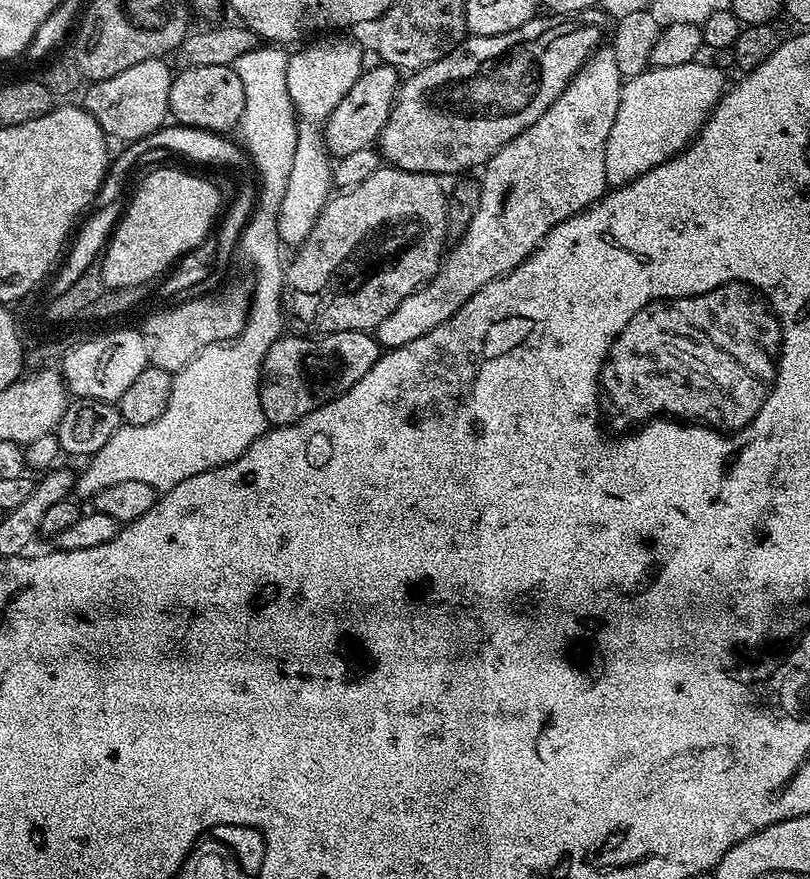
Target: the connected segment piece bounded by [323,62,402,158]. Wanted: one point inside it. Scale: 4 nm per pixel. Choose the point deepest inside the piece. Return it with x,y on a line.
356,121

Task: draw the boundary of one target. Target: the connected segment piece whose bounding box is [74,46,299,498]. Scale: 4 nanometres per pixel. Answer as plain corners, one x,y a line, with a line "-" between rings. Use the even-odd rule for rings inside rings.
258,46
239,56
234,65
238,78
242,82
242,91
246,94
246,106
238,125
238,133
240,132
241,136
239,139
248,154
251,167
256,167
256,172
260,175
256,207
253,208
251,218
245,222
244,229
240,232
238,245
239,255
244,255
256,267
256,293
253,291
250,296
248,321
244,324
240,335
232,340
206,346
185,368
173,375
170,406
166,406
162,418
150,422
150,426
137,428
121,426
114,434
114,438
110,438
110,442
106,442
102,450
98,450
90,457
87,461
88,469
84,473
81,471
76,477
74,492
77,497
93,498
100,491
129,480
146,482
160,494
169,492
171,488
178,486
178,482
186,478
194,478
194,474
202,474
211,468
220,468
224,464
234,462
255,440
264,435
269,427
260,401
260,371
270,346
274,346
274,342
280,339
285,331
286,264
285,261
280,261
282,243
278,232
278,216
282,200
286,196
286,186
289,185
290,170
294,165
294,150
298,143
299,132
297,113
286,84
289,53
283,52
280,48
283,47

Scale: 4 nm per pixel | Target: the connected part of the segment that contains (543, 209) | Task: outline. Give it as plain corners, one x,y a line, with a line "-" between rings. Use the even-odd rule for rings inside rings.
611,47
596,48
594,54
576,71
576,77
569,82
566,90
562,90
560,97
550,106
550,110
546,110
546,114
542,114
534,126
502,146
502,150
498,150
498,154
494,154
494,158
483,165
484,176
480,180
482,202
478,202
478,211
474,213
466,234
451,245
439,270
427,284
410,294
410,298
402,298
402,303
393,313
378,322
374,335
381,349
406,346
406,342
414,342
414,338
430,334
434,326
442,326
442,322
466,306
466,302
470,302
470,298
474,298
482,286
499,280
519,266
542,243
546,234
554,230
554,226
586,211
604,195
609,187
606,178
606,138
610,138
610,126
614,126
614,114
618,114
621,83
622,77
618,66
614,66

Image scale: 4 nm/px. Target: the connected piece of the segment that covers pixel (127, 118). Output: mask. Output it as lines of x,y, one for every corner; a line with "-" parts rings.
164,58
138,62
138,66
130,66
130,70
114,74
114,78
97,80
83,89
82,106
98,122
105,137
131,142
165,127
170,116
170,86
174,75
173,69
168,69
168,62

